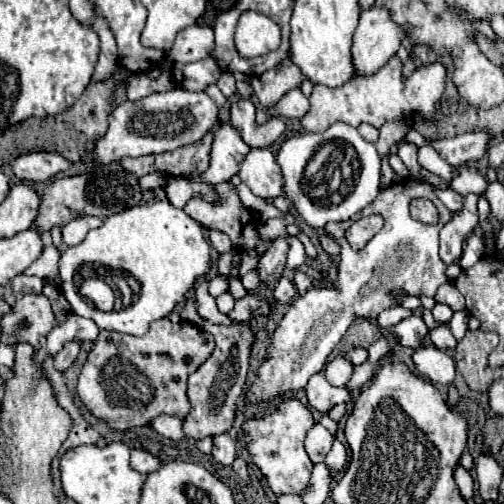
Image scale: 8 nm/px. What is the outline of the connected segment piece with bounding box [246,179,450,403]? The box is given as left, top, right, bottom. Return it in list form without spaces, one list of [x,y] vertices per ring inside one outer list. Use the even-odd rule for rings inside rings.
[[[404,179],[400,183],[394,183],[392,187],[382,189],[378,193],[378,197],[364,211],[360,211],[360,213],[362,215],[380,213],[382,219],[384,219],[384,227],[360,251],[352,251],[350,245],[344,239],[344,231],[348,229],[350,221],[348,223],[346,221],[342,221],[342,223],[330,223],[330,225],[324,227],[324,231],[328,235],[332,235],[336,239],[336,243],[340,245],[342,259],[338,261],[338,275],[332,279],[330,285],[310,287],[304,295],[298,295],[298,299],[292,301],[290,311],[284,315],[284,319],[280,321],[280,327],[276,329],[276,333],[272,337],[270,359],[266,359],[260,365],[258,379],[254,381],[254,385],[252,385],[252,389],[250,389],[248,397],[246,397],[250,403],[266,401],[270,397],[280,397],[282,393],[292,393],[292,391],[304,389],[306,383],[308,383],[308,379],[314,373],[322,371],[322,367],[326,363],[326,357],[332,353],[334,345],[342,339],[342,335],[352,325],[352,321],[362,319],[362,317],[364,319],[376,319],[382,311],[392,309],[392,307],[398,307],[400,305],[400,299],[404,299],[408,295],[428,295],[428,297],[434,297],[436,295],[436,289],[440,285],[444,285],[446,281],[450,281],[448,275],[446,275],[448,265],[442,263],[442,259],[438,255],[438,233],[442,229],[442,201],[434,195],[434,191],[430,189],[430,185],[426,185],[424,181],[418,181],[418,179]],[[414,197],[428,197],[428,199],[434,201],[434,205],[438,207],[438,213],[440,213],[440,221],[436,225],[426,225],[426,223],[414,221],[408,215],[408,203]],[[396,289],[402,289],[404,293],[402,295],[392,295],[392,291],[396,291]]]

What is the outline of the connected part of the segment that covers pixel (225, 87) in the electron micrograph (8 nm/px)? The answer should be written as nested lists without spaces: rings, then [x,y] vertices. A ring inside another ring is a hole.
[[[224,71],[222,75],[220,75],[220,79],[216,81],[216,85],[218,85],[218,89],[226,95],[226,97],[230,97],[230,95],[234,95],[236,93],[236,85],[234,85],[236,81],[234,81],[234,77],[232,77],[232,73],[230,71]]]

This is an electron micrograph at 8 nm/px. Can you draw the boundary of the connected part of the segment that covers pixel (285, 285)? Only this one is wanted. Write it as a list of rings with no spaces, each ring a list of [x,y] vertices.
[[[280,277],[280,279],[278,279],[278,285],[276,285],[276,289],[274,289],[274,301],[276,301],[276,303],[286,303],[286,301],[290,301],[294,295],[296,295],[294,283],[292,283],[290,279],[286,279],[286,277]]]

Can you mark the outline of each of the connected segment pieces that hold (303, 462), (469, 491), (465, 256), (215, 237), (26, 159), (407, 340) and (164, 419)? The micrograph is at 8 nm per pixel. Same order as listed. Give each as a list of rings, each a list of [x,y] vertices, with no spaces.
[[[282,397],[272,413],[250,417],[242,423],[242,439],[252,463],[268,479],[268,487],[276,497],[282,495],[302,495],[310,489],[310,469],[314,467],[306,449],[306,433],[314,427],[314,417],[310,407],[296,397]]]
[[[462,465],[456,467],[454,479],[456,479],[458,487],[460,487],[462,497],[464,497],[464,499],[472,499],[472,495],[474,495],[474,479],[472,479],[472,475],[470,475]]]
[[[471,234],[468,239],[466,239],[464,250],[462,256],[459,260],[459,264],[462,270],[465,270],[478,261],[483,255],[483,244],[480,239],[475,234]]]
[[[208,229],[208,239],[210,239],[212,247],[214,247],[218,253],[224,253],[224,251],[232,249],[230,237],[226,237],[226,233],[218,233],[218,229]]]
[[[28,153],[12,161],[12,169],[20,181],[48,181],[58,173],[66,171],[70,161],[58,153]]]
[[[414,313],[414,315],[402,319],[402,321],[396,325],[394,335],[400,339],[400,343],[402,343],[404,347],[416,349],[416,347],[422,345],[424,337],[428,335],[428,327],[426,327],[422,315]]]
[[[158,415],[154,421],[152,421],[152,427],[162,435],[162,437],[168,437],[168,439],[184,439],[184,433],[182,433],[182,419],[178,417],[170,417],[170,415]]]

